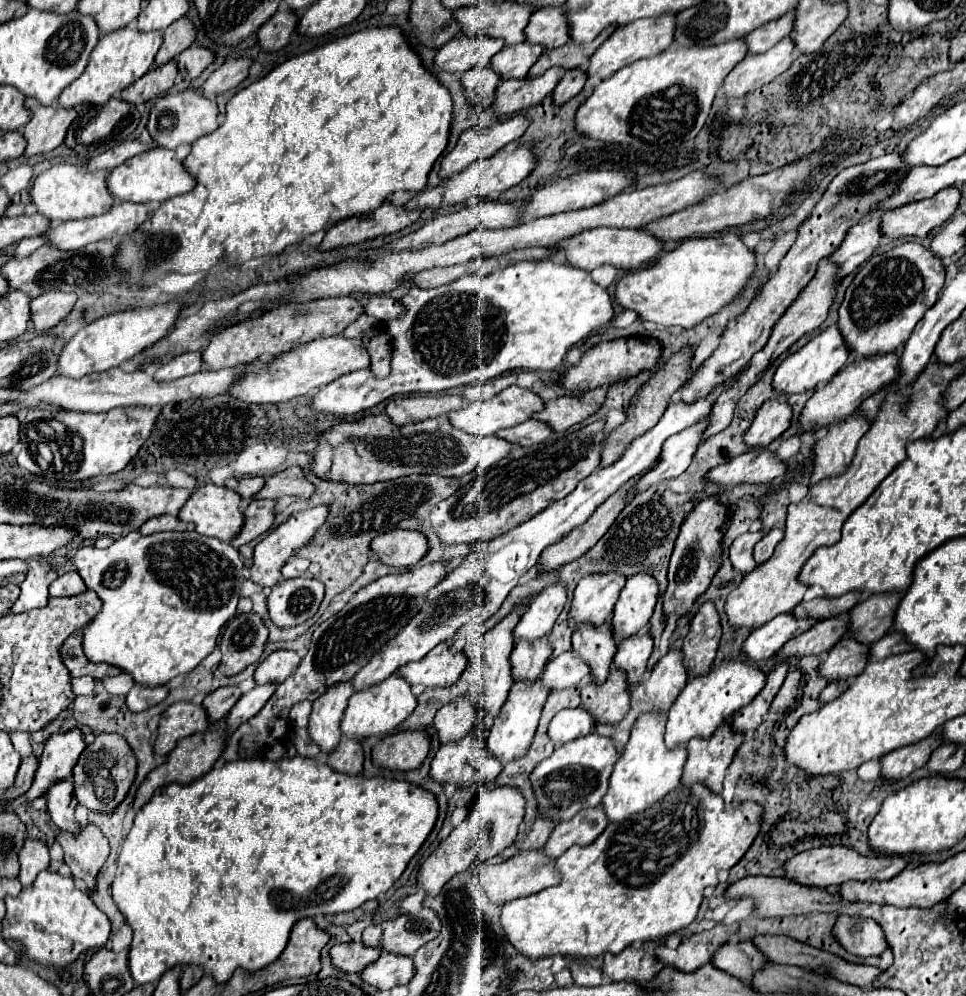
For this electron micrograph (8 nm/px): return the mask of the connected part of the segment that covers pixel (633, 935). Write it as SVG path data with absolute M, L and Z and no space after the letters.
M680 785L654 807L632 815L628 821L610 823L592 845L572 845L554 861L560 883L538 895L506 903L500 915L500 927L508 943L530 961L552 955L590 959L602 953L620 953L634 941L664 939L696 919L704 887L718 885L718 871L734 867L744 857L760 831L760 813L762 809L756 803L744 803L738 809L724 811L722 797L712 795L704 785L690 789Z

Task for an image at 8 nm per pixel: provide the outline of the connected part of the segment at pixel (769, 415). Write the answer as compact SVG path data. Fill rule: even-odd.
M778 399L766 401L758 409L750 429L744 435L746 445L768 447L776 437L780 437L788 429L790 417L792 417L792 409L786 401L778 401Z

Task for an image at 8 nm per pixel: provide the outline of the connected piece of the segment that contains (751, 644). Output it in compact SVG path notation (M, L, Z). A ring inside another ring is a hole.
M788 613L786 615L778 615L772 621L768 621L766 625L754 629L746 637L746 641L742 645L742 653L750 661L770 659L788 639L804 633L812 625L814 625L812 619L794 619Z

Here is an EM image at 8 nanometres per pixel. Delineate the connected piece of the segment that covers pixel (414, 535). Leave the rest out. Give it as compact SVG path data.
M390 531L378 535L370 551L378 555L384 565L390 567L410 567L416 565L428 551L428 541L418 531Z

